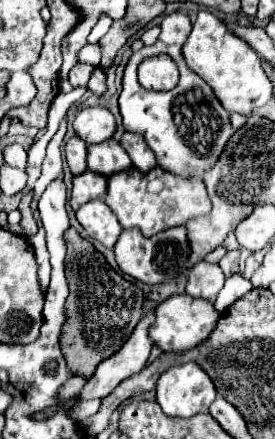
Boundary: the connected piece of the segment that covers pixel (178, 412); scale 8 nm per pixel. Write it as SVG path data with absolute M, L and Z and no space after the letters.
M197 363L171 367L157 381L157 403L171 417L193 417L207 413L217 389Z

